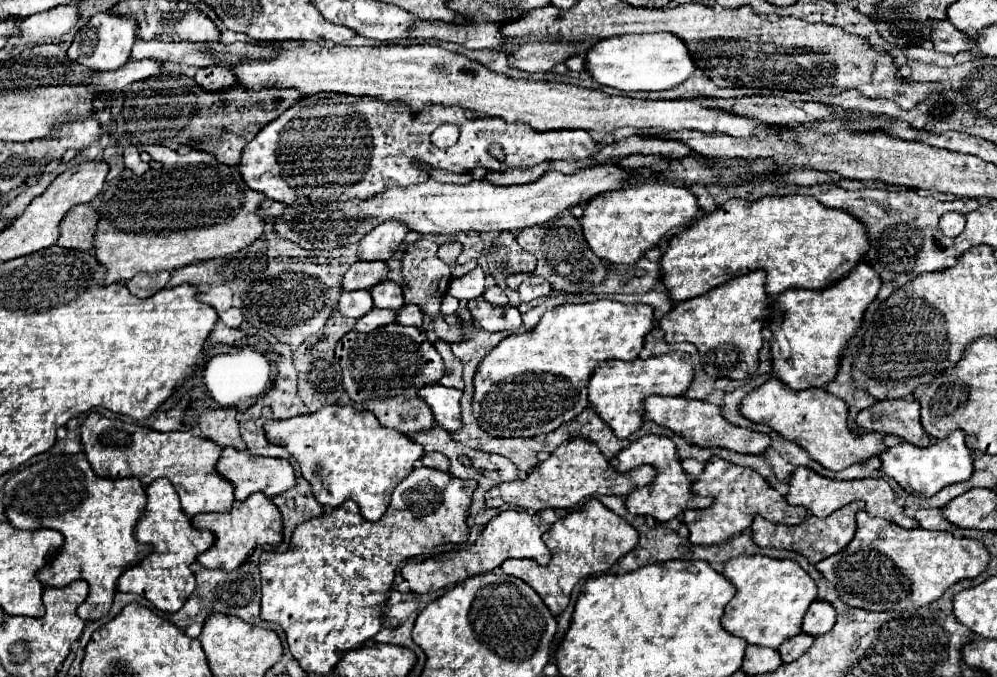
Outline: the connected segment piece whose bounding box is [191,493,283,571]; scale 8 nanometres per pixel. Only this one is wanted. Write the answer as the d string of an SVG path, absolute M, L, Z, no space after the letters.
M259 493L247 497L243 503L235 505L229 513L201 513L201 515L195 515L191 523L195 529L209 529L215 535L215 545L197 557L197 561L205 565L207 569L233 571L249 559L255 547L265 545L265 543L267 545L283 543L281 513L267 495L259 495Z

